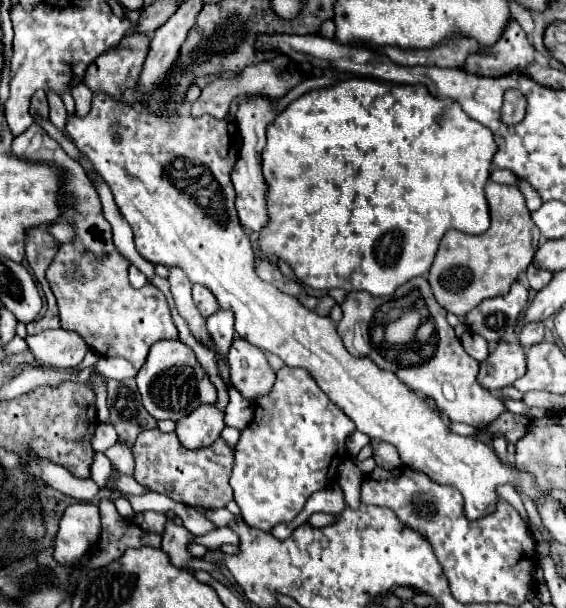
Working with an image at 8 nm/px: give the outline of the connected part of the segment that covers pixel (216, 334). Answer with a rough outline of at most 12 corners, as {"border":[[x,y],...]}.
{"border":[[216,311],[206,319],[216,353],[226,359],[234,339],[232,313]]}

